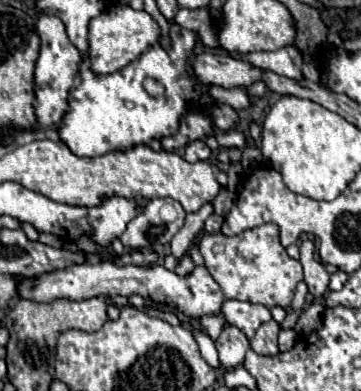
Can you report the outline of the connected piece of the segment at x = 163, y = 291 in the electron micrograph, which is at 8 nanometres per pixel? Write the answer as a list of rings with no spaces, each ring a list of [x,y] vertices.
[[[108,261],[102,265],[74,265],[74,269],[66,269],[66,273],[48,273],[46,277],[42,277],[42,281],[38,281],[38,285],[34,285],[34,289],[26,289],[26,285],[22,285],[22,297],[26,299],[34,299],[34,301],[52,301],[52,299],[92,299],[98,295],[106,295],[106,297],[116,297],[116,295],[140,295],[140,297],[148,297],[158,305],[166,305],[178,313],[184,313],[186,317],[198,319],[200,315],[206,313],[218,313],[218,309],[224,303],[224,293],[218,287],[218,283],[212,279],[212,275],[208,273],[206,267],[196,267],[190,275],[180,277],[174,271],[168,271],[162,265],[150,265],[146,269],[138,267],[138,265],[124,265],[124,267],[116,267],[110,265]]]

